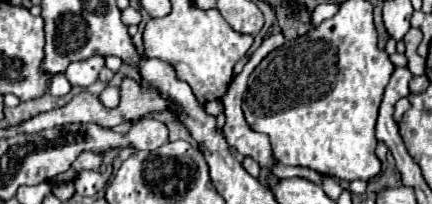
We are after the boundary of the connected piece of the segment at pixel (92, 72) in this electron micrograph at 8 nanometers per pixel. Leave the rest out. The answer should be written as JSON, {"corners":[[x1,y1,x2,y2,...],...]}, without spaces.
{"corners":[[92,56,88,60,78,60,70,62,66,70,66,78,72,86,76,88,88,88,98,80,98,72,104,68,104,58,102,56]]}

